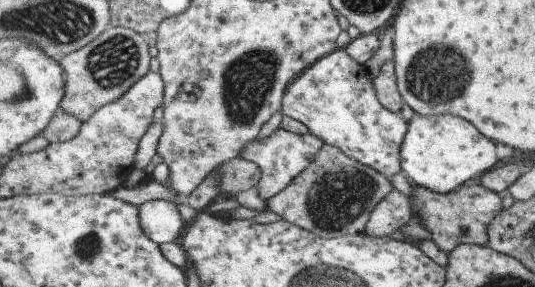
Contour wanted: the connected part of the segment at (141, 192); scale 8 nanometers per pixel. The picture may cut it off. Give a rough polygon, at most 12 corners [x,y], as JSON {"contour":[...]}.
{"contour":[[152,178],[136,188],[120,186],[107,192],[138,206],[155,199],[171,202],[179,196]]}

